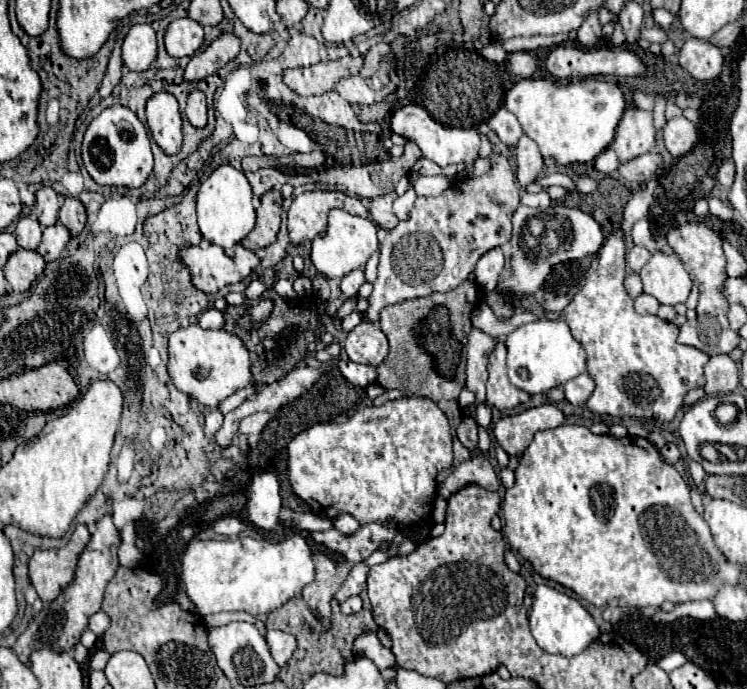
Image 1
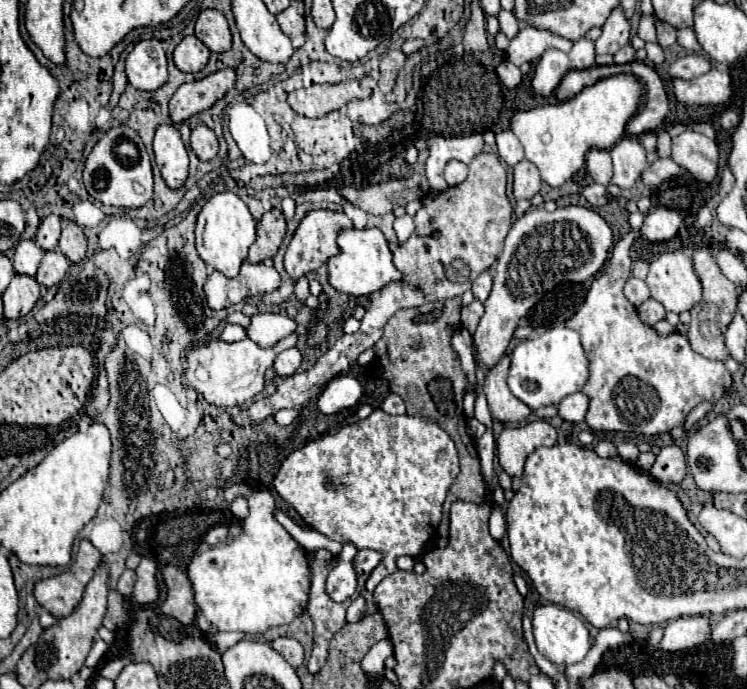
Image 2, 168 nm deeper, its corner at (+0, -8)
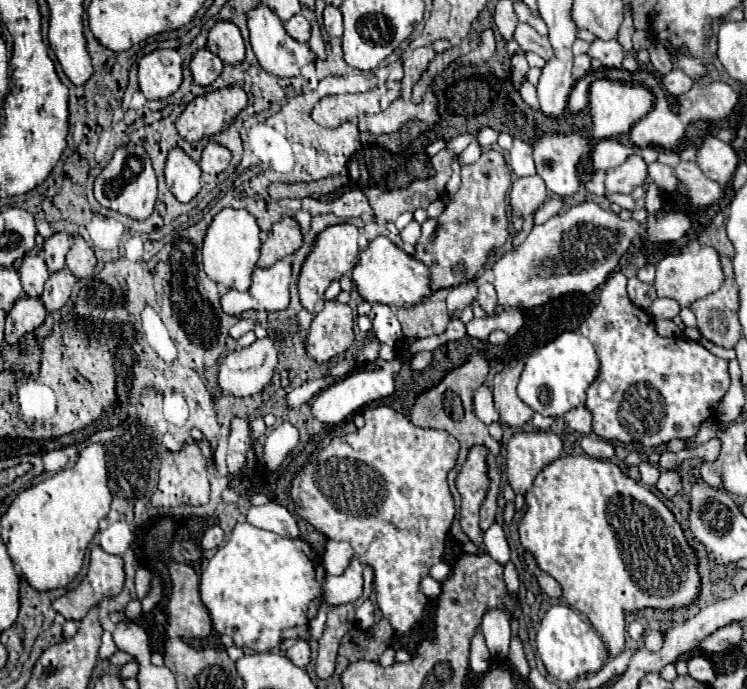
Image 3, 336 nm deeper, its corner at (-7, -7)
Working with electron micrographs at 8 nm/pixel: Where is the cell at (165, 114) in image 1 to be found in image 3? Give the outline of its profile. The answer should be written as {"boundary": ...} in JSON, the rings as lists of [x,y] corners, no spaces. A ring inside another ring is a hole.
{"boundary":[[[180,148],[168,154],[166,162],[166,184],[178,202],[186,204],[200,192],[200,168]]]}

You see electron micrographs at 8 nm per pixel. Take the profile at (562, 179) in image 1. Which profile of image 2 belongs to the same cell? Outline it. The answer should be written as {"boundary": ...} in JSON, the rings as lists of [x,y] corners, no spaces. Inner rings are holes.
{"boundary":[[[589,185],[581,191],[581,195],[591,203],[591,205],[605,205],[609,201],[609,195],[603,185]]]}

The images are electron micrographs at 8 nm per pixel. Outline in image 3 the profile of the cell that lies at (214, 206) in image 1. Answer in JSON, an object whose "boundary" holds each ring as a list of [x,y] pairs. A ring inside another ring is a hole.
{"boundary":[[[224,208],[210,224],[204,238],[204,272],[216,284],[226,286],[228,290],[246,292],[252,284],[252,270],[260,258],[260,228],[254,216],[246,210]]]}

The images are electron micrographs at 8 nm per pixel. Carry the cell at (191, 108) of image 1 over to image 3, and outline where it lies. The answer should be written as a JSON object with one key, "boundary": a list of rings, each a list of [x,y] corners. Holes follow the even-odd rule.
{"boundary":[[[208,144],[202,152],[200,168],[204,174],[220,174],[230,166],[230,150],[220,144]]]}

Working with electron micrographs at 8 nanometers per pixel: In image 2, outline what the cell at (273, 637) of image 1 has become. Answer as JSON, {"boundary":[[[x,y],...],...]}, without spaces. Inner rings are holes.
{"boundary":[[[283,637],[283,639],[275,639],[271,643],[271,647],[291,665],[291,667],[299,667],[303,663],[303,647],[299,641],[291,639],[291,637]]]}

